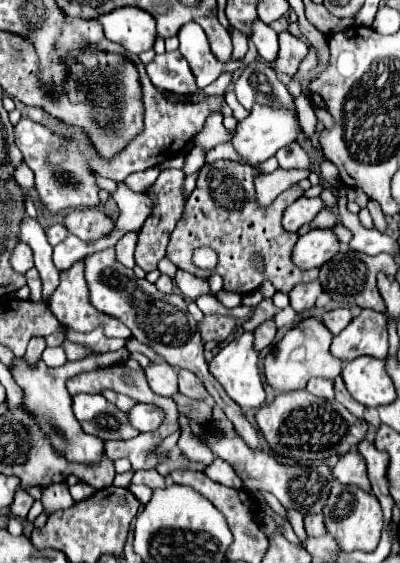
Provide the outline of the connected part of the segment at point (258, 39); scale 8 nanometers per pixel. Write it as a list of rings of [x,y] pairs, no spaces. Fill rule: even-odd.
[[[259,18],[253,20],[249,38],[251,38],[253,44],[257,46],[261,58],[265,58],[267,62],[275,62],[275,54],[279,52],[279,46],[277,46],[277,32],[275,32],[269,24],[261,22]]]

